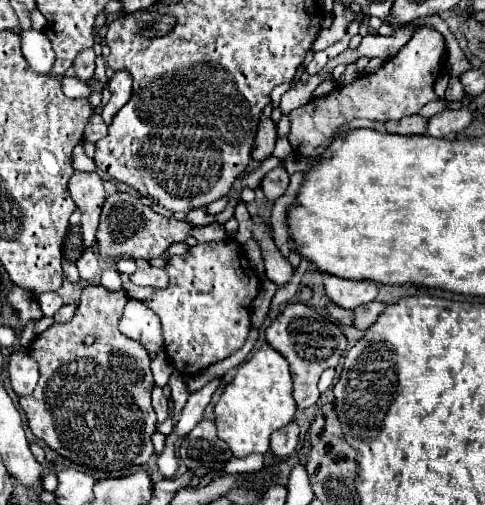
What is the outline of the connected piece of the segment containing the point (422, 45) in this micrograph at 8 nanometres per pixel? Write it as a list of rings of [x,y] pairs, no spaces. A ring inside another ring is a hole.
[[[429,25],[417,27],[411,39],[379,71],[363,73],[353,83],[337,85],[329,95],[317,97],[299,109],[293,109],[289,113],[291,121],[289,143],[293,151],[303,157],[313,157],[317,147],[323,145],[329,137],[333,137],[333,133],[345,121],[365,117],[385,123],[389,119],[403,119],[415,115],[425,103],[439,99],[433,85],[437,81],[435,73],[441,73],[445,57],[447,47],[443,35]]]

